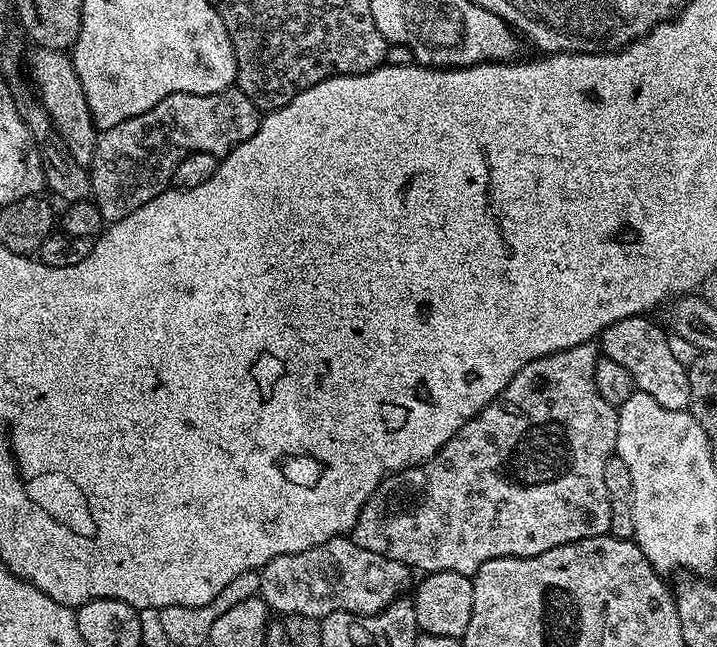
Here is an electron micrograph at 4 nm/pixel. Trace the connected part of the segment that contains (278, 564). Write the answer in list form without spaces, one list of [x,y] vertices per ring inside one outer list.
[[[347,535],[335,536],[310,550],[302,550],[295,554],[282,554],[259,569],[259,597],[268,603],[273,613],[280,612],[284,616],[293,616],[295,612],[303,616],[323,618],[326,614],[335,612],[357,612],[360,616],[372,616],[380,612],[393,600],[401,595],[400,592],[408,584],[410,570],[405,564],[394,562],[382,554],[374,554],[374,550],[366,550],[358,546],[356,541]]]

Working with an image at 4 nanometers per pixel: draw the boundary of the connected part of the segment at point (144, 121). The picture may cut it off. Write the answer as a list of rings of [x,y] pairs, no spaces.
[[[234,86],[218,94],[167,95],[150,110],[97,135],[90,165],[90,199],[98,206],[104,221],[118,222],[126,214],[134,214],[138,206],[146,206],[146,202],[167,192],[174,170],[186,154],[205,152],[223,158],[242,142],[254,138],[261,119],[260,108]]]

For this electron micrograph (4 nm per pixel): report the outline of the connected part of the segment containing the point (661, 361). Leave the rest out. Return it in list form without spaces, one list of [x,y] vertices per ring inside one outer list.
[[[647,315],[627,316],[614,322],[598,337],[598,347],[607,359],[626,366],[632,375],[632,383],[639,391],[650,394],[658,406],[666,410],[683,412],[690,409],[690,378],[685,364],[678,362],[670,350],[669,333]]]

